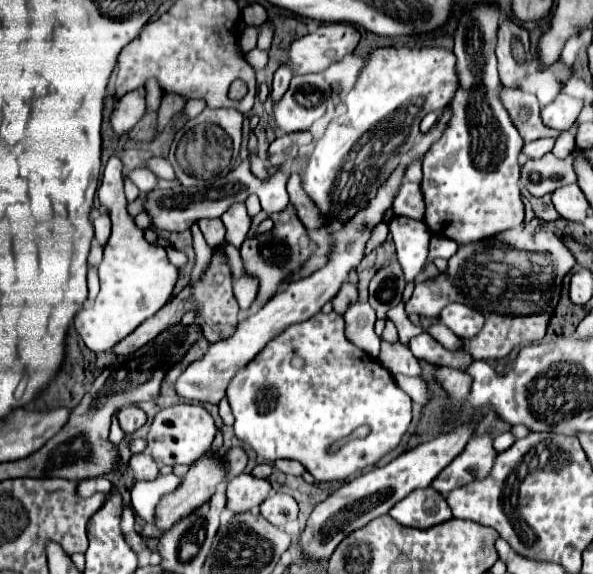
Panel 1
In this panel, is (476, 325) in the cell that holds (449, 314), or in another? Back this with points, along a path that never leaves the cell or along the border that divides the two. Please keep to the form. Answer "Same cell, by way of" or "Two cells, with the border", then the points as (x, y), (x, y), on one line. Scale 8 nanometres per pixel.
Same cell, by way of (463, 322)

